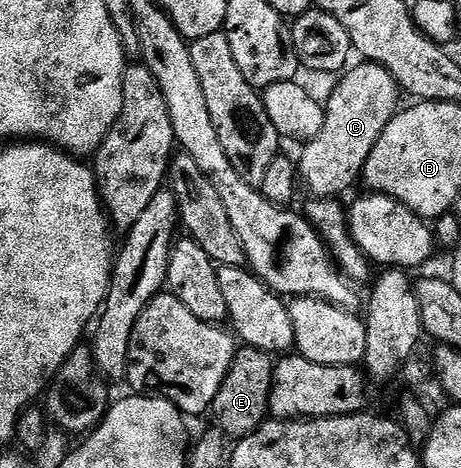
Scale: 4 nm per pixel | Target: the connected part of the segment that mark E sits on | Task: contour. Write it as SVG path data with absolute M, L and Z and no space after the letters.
M246 345L237 349L230 372L226 372L226 380L222 380L222 388L218 388L218 396L214 396L210 407L211 417L216 417L215 429L224 433L225 439L239 440L250 436L269 417L273 365L273 355L264 350Z

